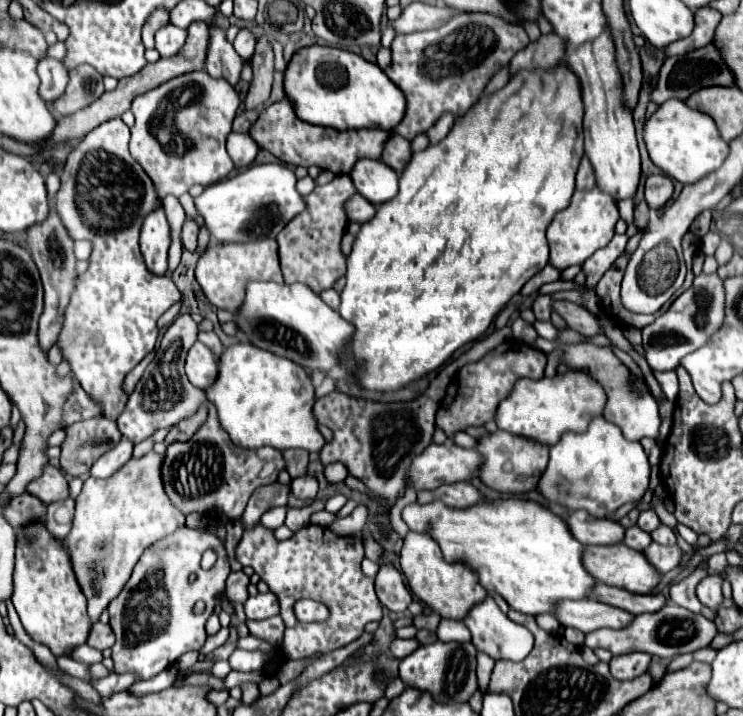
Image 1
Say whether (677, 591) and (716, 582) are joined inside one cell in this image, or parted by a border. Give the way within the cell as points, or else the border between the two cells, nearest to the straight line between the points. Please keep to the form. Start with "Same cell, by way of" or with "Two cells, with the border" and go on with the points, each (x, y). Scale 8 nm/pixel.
Two cells, with the border (709, 574), (700, 581), (696, 593), (702, 605), (717, 612)

